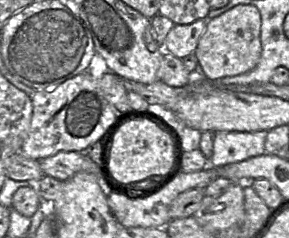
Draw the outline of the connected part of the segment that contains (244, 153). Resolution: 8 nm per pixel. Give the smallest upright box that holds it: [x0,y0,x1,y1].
[209,131,268,166]

